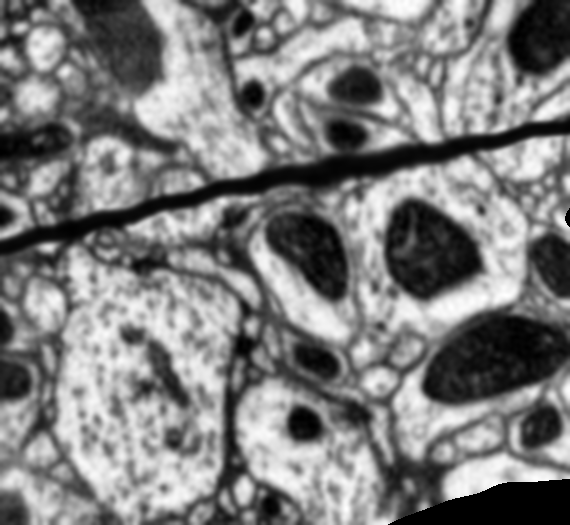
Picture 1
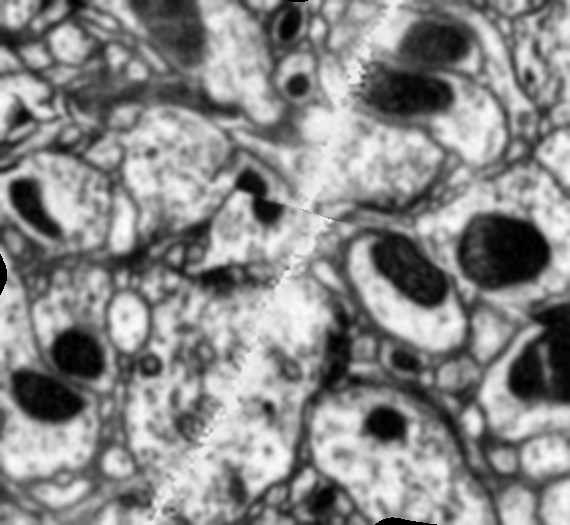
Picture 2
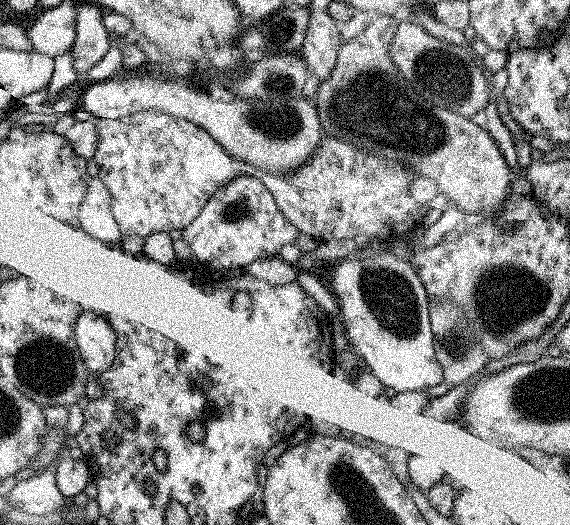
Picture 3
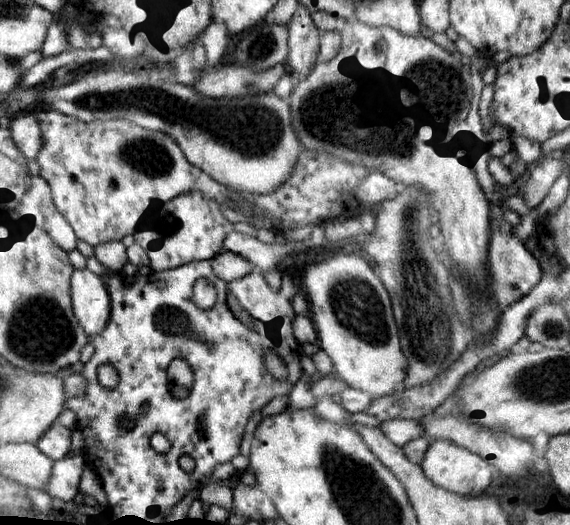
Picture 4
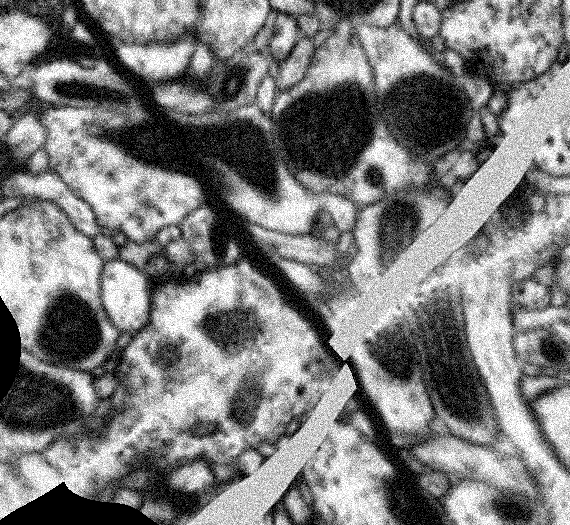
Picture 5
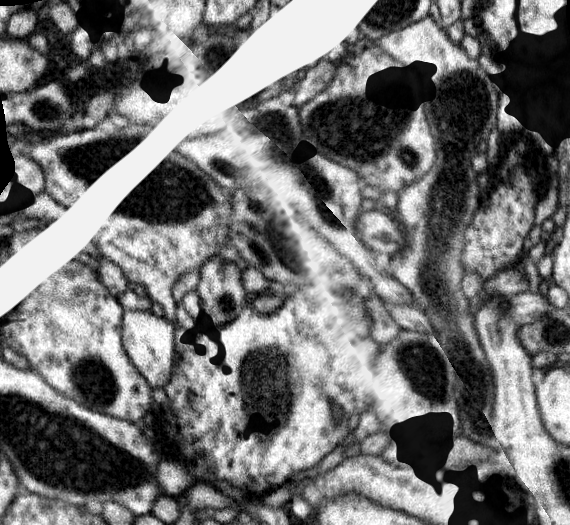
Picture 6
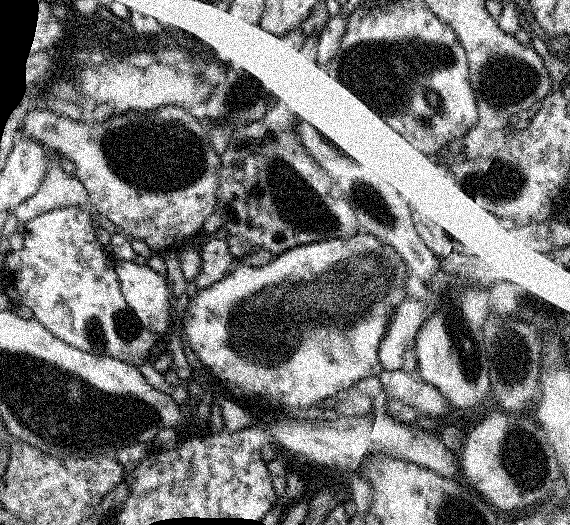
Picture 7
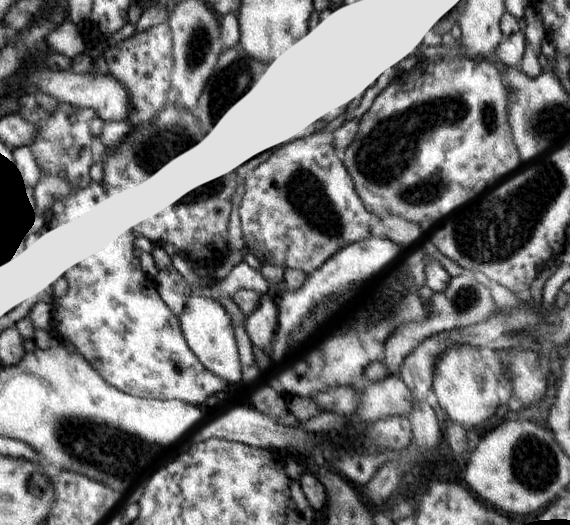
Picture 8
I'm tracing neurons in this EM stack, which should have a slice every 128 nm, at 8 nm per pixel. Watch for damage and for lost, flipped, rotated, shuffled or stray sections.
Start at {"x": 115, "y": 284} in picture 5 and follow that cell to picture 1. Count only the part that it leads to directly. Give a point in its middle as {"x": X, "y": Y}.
{"x": 45, "y": 303}

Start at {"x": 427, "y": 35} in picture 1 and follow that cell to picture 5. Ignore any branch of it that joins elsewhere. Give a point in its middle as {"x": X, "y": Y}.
{"x": 512, "y": 33}

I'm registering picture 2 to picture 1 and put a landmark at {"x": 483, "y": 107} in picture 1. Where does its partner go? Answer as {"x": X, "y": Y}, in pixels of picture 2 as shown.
{"x": 550, "y": 67}

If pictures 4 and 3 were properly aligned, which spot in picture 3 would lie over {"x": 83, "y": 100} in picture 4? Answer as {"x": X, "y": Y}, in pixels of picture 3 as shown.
{"x": 105, "y": 99}

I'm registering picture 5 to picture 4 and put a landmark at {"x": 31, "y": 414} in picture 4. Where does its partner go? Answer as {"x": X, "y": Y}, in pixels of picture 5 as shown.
{"x": 37, "y": 417}

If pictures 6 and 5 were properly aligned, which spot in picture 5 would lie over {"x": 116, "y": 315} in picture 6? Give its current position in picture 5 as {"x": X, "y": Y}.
{"x": 97, "y": 259}

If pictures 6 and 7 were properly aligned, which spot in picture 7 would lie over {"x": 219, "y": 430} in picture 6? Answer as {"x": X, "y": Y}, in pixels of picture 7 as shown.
{"x": 203, "y": 367}

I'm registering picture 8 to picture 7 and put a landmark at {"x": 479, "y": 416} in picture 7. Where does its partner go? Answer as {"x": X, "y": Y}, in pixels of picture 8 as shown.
{"x": 490, "y": 424}

